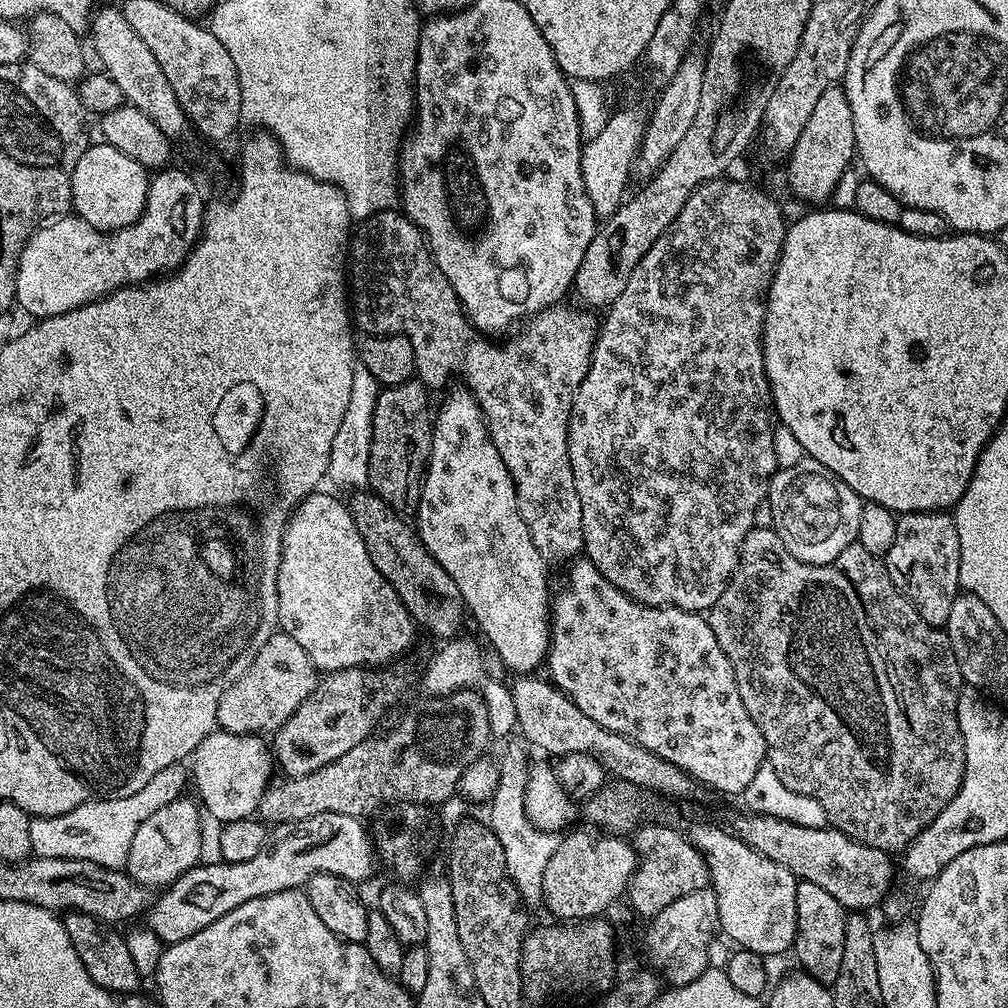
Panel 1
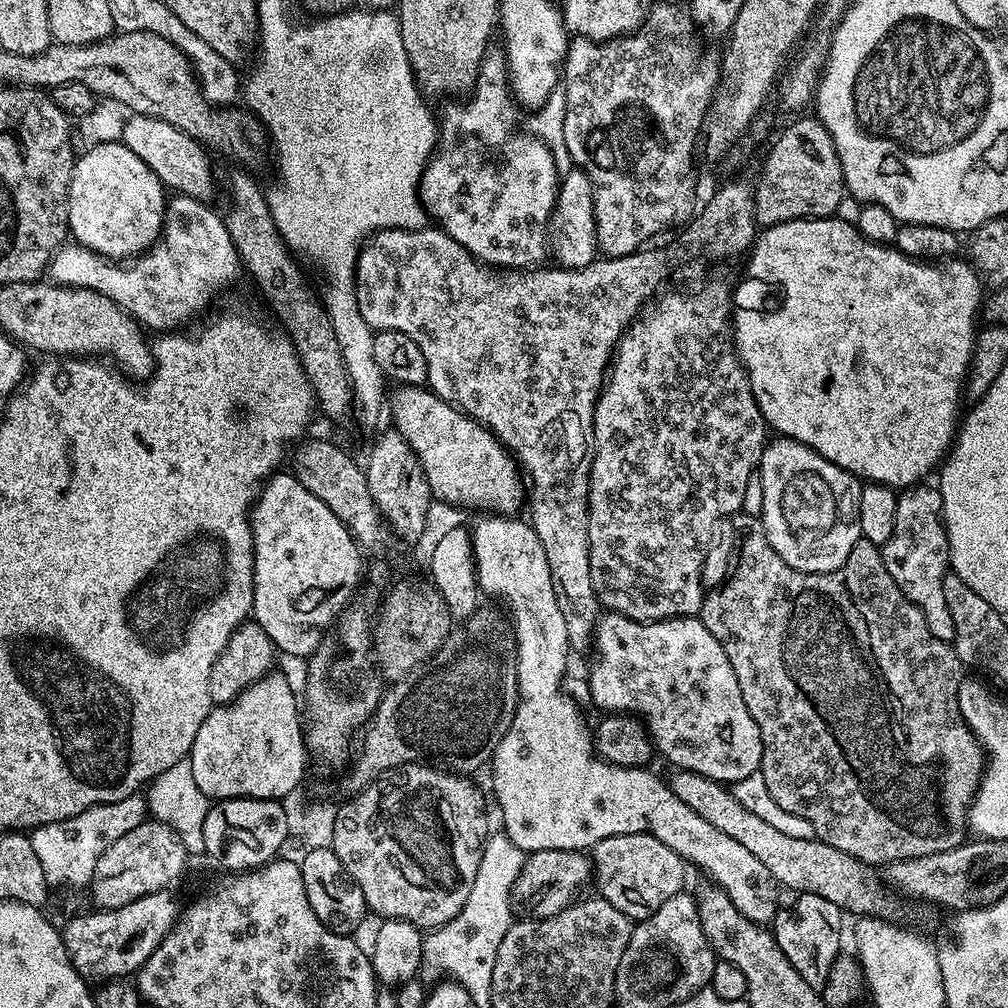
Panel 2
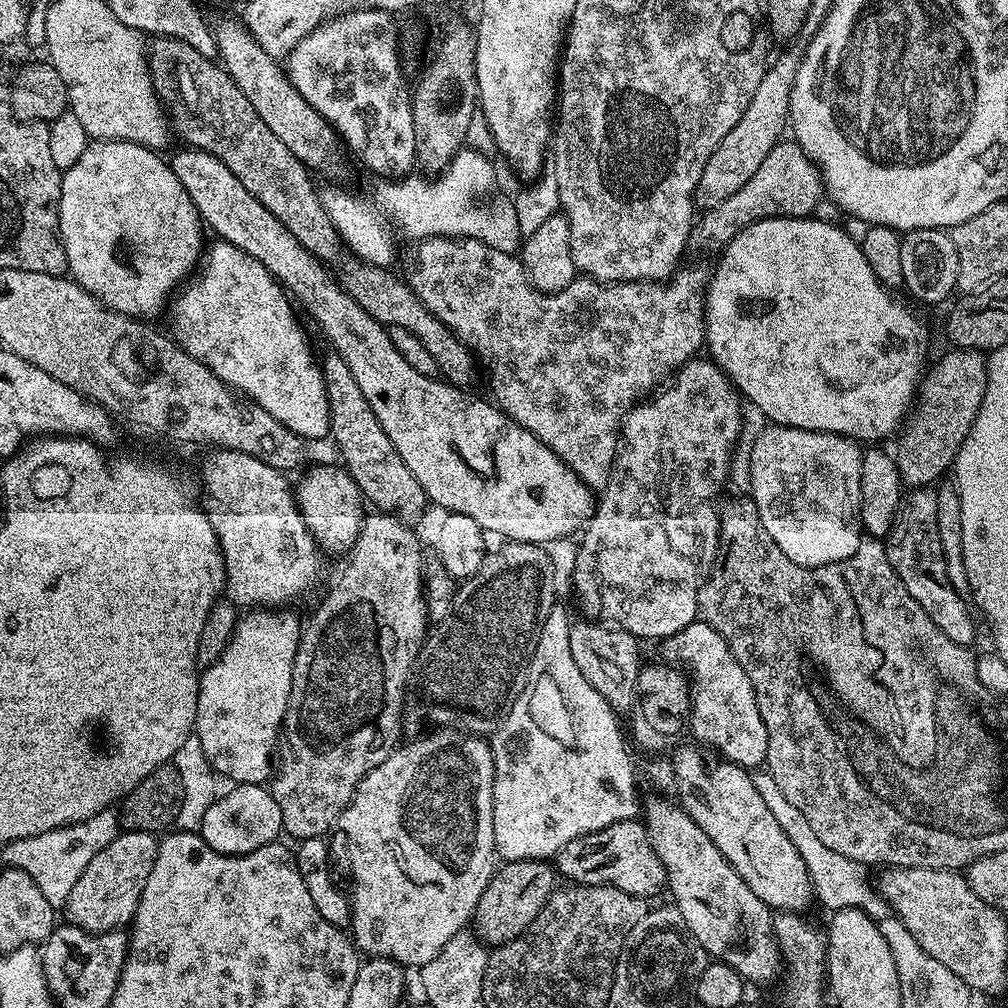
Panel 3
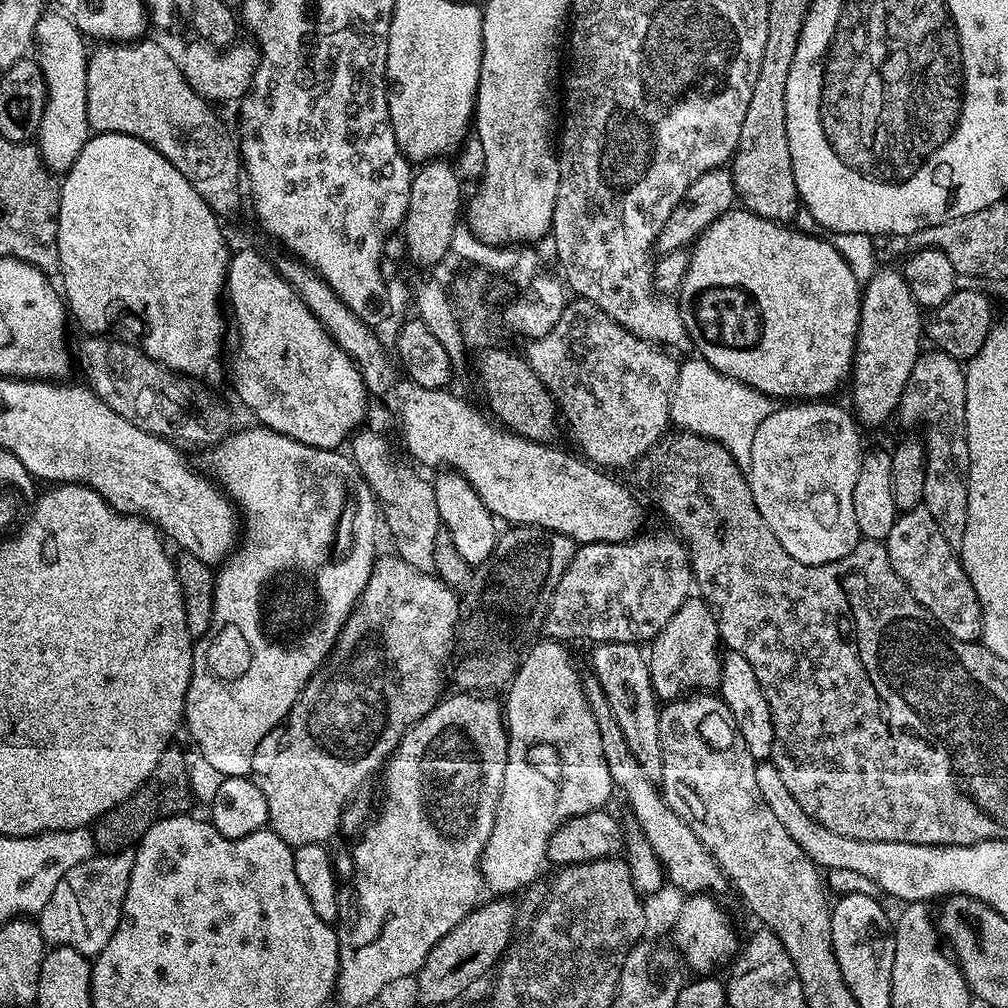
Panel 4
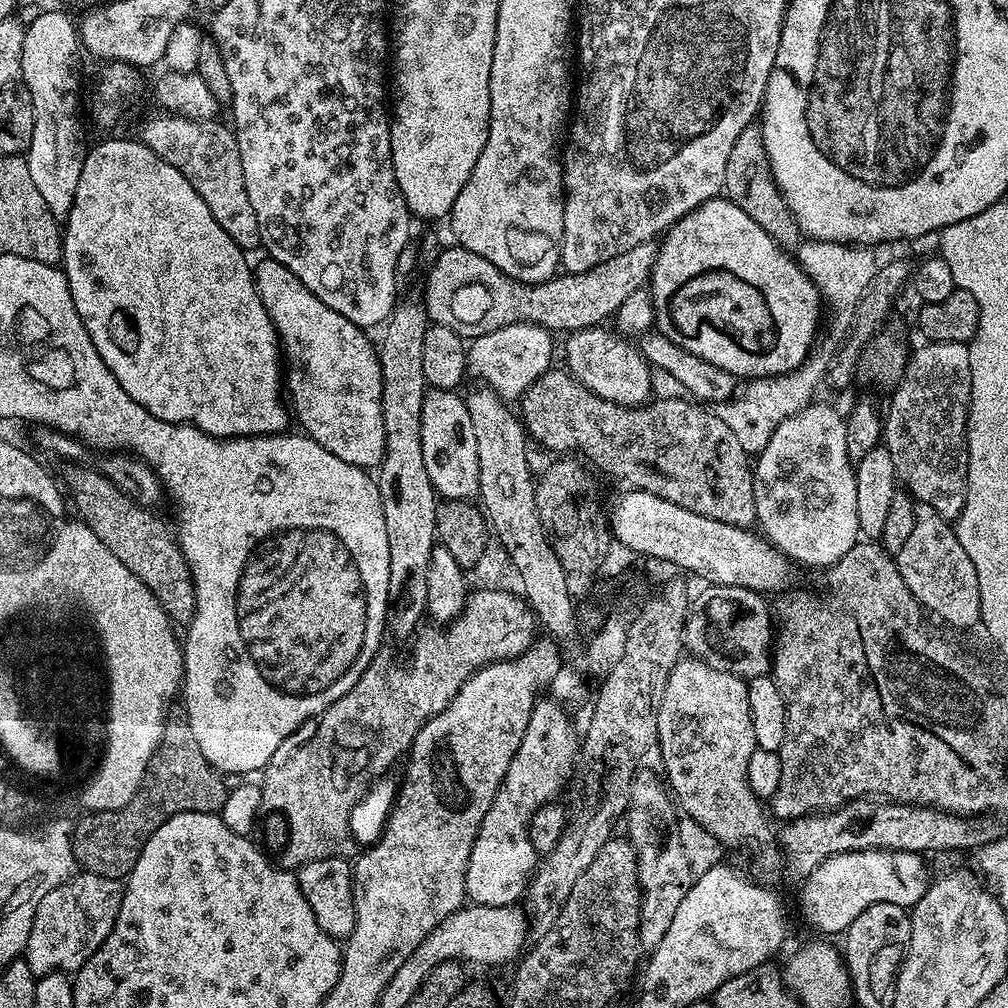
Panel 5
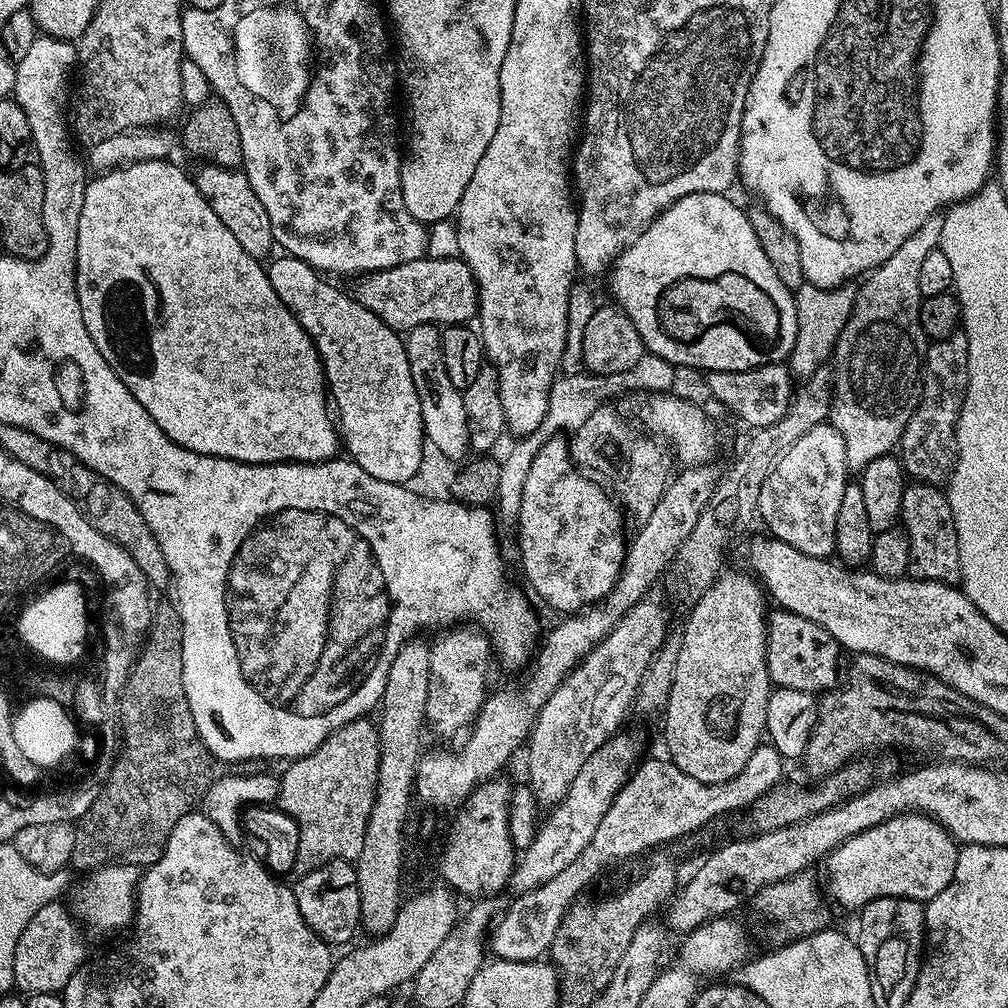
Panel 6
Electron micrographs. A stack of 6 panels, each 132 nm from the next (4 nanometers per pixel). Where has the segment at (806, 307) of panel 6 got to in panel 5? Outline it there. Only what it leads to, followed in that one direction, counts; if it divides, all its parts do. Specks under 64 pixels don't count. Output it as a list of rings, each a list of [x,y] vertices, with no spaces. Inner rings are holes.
[[[801,239],[794,253],[794,259],[805,274],[814,282],[820,292],[820,299],[826,305],[826,331],[819,337],[818,343],[808,356],[792,372],[781,376],[762,376],[752,378],[743,385],[738,398],[724,401],[719,405],[718,415],[738,438],[742,450],[749,454],[758,454],[770,442],[774,430],[780,423],[794,414],[798,414],[817,399],[816,391],[825,383],[828,375],[828,364],[840,347],[848,331],[852,328],[854,310],[858,310],[858,301],[870,278],[874,278],[878,267],[878,259],[871,247],[854,244],[830,242],[823,244],[821,240]]]

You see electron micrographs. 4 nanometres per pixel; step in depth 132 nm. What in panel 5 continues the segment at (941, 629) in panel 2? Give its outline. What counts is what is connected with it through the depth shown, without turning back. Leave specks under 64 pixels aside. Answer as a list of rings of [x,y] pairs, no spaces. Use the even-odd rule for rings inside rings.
[[[917,503],[914,531],[910,533],[910,538],[902,546],[902,550],[894,554],[894,559],[898,574],[902,574],[902,582],[906,582],[910,594],[914,594],[921,608],[931,615],[933,612],[938,619],[945,620],[952,628],[972,628],[980,624],[978,570],[974,562],[970,562],[970,554],[962,550],[962,542],[958,542],[956,529],[948,518],[940,516],[937,510],[926,504]]]

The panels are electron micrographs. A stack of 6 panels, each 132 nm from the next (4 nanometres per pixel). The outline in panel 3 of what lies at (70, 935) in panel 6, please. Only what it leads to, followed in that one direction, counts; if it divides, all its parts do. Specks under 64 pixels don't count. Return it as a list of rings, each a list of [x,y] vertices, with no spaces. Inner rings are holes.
[[[121,831],[104,849],[95,854],[90,860],[90,866],[82,870],[82,878],[78,878],[74,890],[70,890],[68,901],[64,903],[62,909],[63,915],[68,915],[65,916],[67,923],[77,924],[87,932],[114,932],[121,926],[131,925],[132,916],[136,913],[136,907],[142,898],[142,890],[146,886],[146,878],[150,878],[150,870],[154,870],[158,848],[159,843],[153,833]]]

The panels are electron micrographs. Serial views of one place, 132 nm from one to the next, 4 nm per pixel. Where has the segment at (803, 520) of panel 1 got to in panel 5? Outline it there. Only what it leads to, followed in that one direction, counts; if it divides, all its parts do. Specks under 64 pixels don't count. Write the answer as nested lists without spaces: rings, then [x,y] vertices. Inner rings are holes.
[[[813,402],[807,408],[783,420],[774,430],[770,442],[758,453],[754,460],[754,471],[752,474],[752,485],[754,486],[754,502],[756,503],[756,519],[758,528],[767,539],[772,541],[775,548],[779,548],[789,560],[797,565],[805,564],[808,568],[820,568],[827,570],[833,564],[837,564],[848,551],[861,539],[860,527],[858,526],[858,490],[856,489],[856,469],[853,462],[847,456],[846,448],[846,424],[845,417],[836,413],[828,404]]]

